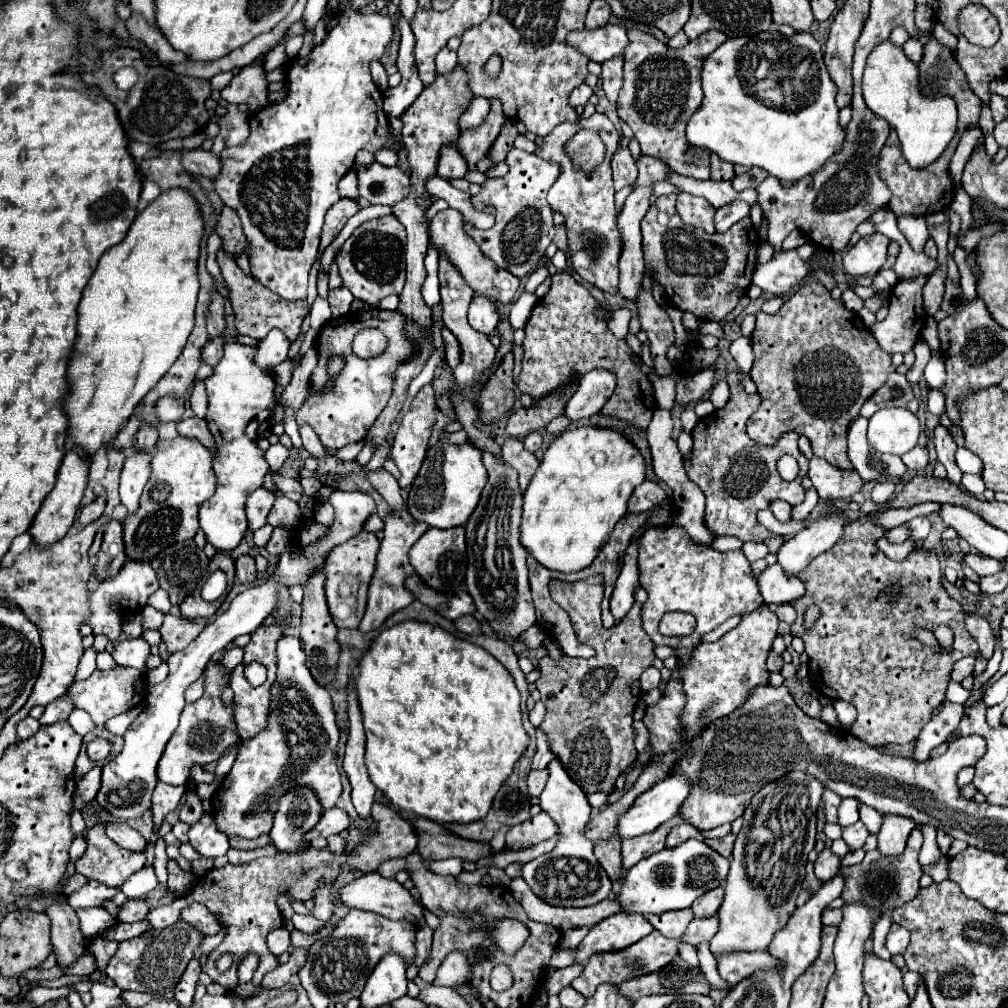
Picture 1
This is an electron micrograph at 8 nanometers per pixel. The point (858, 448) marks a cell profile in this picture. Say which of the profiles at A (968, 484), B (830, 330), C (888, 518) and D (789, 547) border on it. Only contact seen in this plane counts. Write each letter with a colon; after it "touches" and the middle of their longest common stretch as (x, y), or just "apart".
A: apart
B: touches (846, 442)
C: apart
D: apart

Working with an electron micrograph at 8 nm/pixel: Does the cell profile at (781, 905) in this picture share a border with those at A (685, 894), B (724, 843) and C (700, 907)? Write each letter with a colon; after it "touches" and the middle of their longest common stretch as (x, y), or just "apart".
A: touches (727, 872)
B: touches (732, 847)
C: touches (722, 899)

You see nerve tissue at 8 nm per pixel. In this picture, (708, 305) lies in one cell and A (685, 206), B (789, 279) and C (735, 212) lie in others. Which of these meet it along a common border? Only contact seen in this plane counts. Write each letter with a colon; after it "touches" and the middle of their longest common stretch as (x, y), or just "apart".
A: touches (688, 223)
B: touches (753, 272)
C: touches (733, 225)

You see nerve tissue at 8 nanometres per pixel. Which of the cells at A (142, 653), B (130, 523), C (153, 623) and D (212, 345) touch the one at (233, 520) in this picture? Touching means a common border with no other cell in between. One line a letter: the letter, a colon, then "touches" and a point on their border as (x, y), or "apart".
A: apart
B: touches (212, 495)
C: apart
D: touches (221, 356)

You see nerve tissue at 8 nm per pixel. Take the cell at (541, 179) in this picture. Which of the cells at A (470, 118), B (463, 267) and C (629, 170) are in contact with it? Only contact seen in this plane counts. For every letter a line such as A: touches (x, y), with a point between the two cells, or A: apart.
A: apart
B: touches (488, 255)
C: apart

